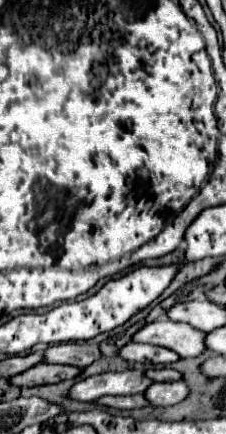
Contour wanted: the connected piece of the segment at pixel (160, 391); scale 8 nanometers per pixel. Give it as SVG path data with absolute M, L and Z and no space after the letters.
M173 381L173 383L153 383L149 389L143 393L143 397L155 405L155 407L167 407L183 401L187 397L189 389L183 381Z

